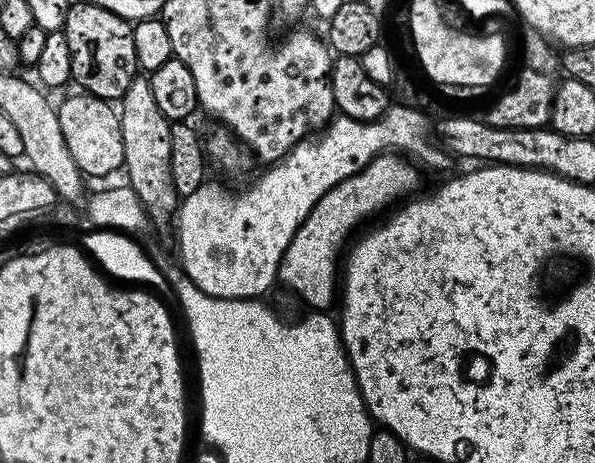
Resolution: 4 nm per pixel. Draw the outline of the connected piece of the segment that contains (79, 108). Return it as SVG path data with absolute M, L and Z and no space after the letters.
M77 91L74 97L66 99L62 105L56 106L59 115L59 127L63 127L63 139L67 143L67 151L71 151L71 159L81 168L86 178L105 177L122 168L123 131L118 110L113 109L104 97L95 97L84 91Z

